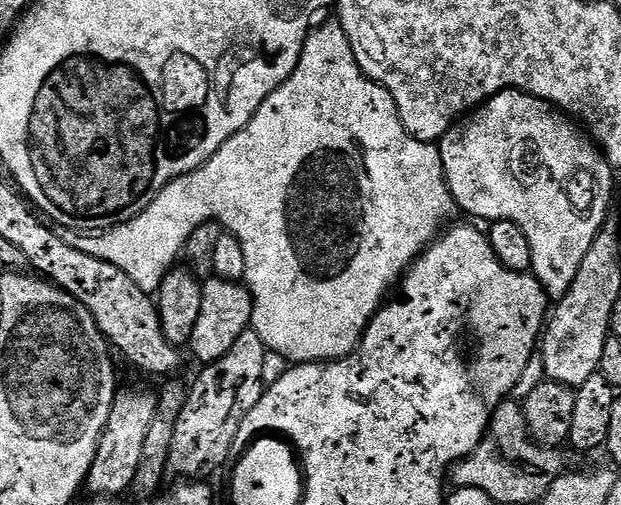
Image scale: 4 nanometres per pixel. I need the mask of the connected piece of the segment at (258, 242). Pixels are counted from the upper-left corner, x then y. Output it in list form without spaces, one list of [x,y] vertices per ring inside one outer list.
[[[332,20],[328,26],[322,26],[320,25],[308,38],[299,67],[291,73],[291,77],[286,78],[263,101],[259,111],[251,117],[249,125],[244,130],[237,131],[205,165],[170,182],[159,193],[157,200],[153,200],[153,204],[149,204],[149,208],[141,212],[141,216],[122,222],[120,226],[111,226],[102,232],[75,232],[69,238],[78,250],[121,268],[142,290],[155,292],[161,286],[163,278],[180,261],[179,254],[181,258],[193,232],[197,232],[197,228],[201,228],[206,222],[219,223],[226,233],[234,234],[238,238],[247,257],[247,274],[249,279],[251,278],[249,289],[255,300],[254,330],[261,336],[272,355],[280,354],[281,357],[288,358],[288,363],[291,364],[338,360],[354,354],[359,348],[359,343],[363,341],[367,326],[384,305],[388,297],[387,289],[395,281],[396,285],[406,275],[412,263],[440,237],[441,231],[452,221],[450,218],[457,214],[455,198],[451,195],[447,183],[447,169],[443,167],[440,147],[417,140],[408,132],[395,98],[382,84],[368,78],[367,73],[359,66],[359,57],[355,55],[351,40],[342,25]]]

